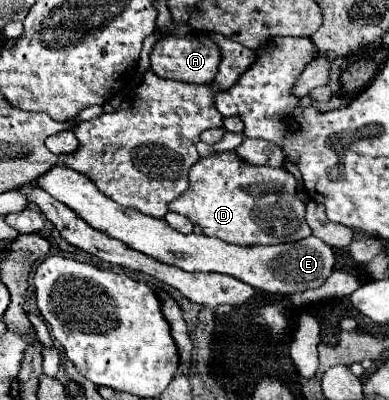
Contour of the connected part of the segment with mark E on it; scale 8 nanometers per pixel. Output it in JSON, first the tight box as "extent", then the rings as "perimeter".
{"extent":[35,167,335,295],"perimeter":[[[51,167],[43,179],[35,179],[35,185],[47,191],[53,199],[59,199],[67,207],[71,207],[81,219],[85,219],[91,227],[127,243],[135,251],[141,251],[161,263],[175,265],[183,271],[199,271],[199,273],[227,273],[257,291],[265,291],[271,295],[291,295],[303,293],[313,287],[321,287],[327,277],[333,273],[335,253],[317,237],[307,237],[297,243],[283,245],[253,245],[241,247],[233,243],[219,241],[207,235],[183,235],[167,225],[165,219],[155,219],[151,215],[143,215],[141,211],[123,207],[113,199],[105,197],[87,175],[79,175],[71,171],[71,167]]]}

